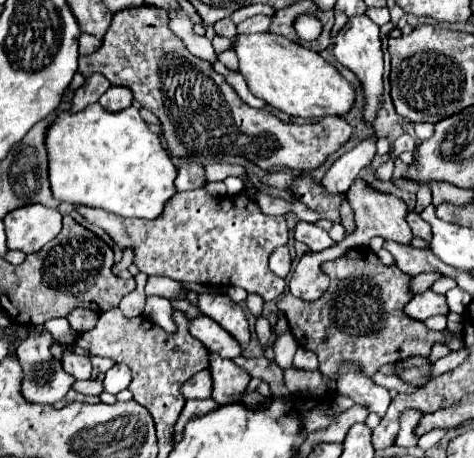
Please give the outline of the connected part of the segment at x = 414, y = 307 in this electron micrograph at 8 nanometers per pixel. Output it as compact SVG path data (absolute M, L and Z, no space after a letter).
M428 289L428 291L412 297L412 299L406 303L404 313L406 313L410 319L416 319L416 321L426 321L428 317L438 315L438 313L446 315L446 313L448 313L446 297L434 293L432 289Z

